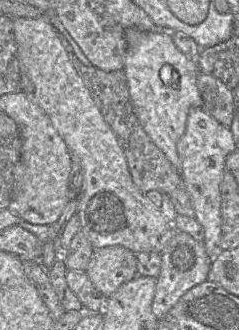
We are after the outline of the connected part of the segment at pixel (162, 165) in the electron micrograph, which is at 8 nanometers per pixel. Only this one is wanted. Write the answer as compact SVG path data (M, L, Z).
M60 34L59 39L74 69L88 89L104 120L115 133L124 151L132 180L138 189L144 194L151 190L158 190L161 193L165 193L169 195L177 214L195 217L189 194L179 171L144 131L134 113L124 70L105 72L94 66L86 66L79 61L69 42Z

